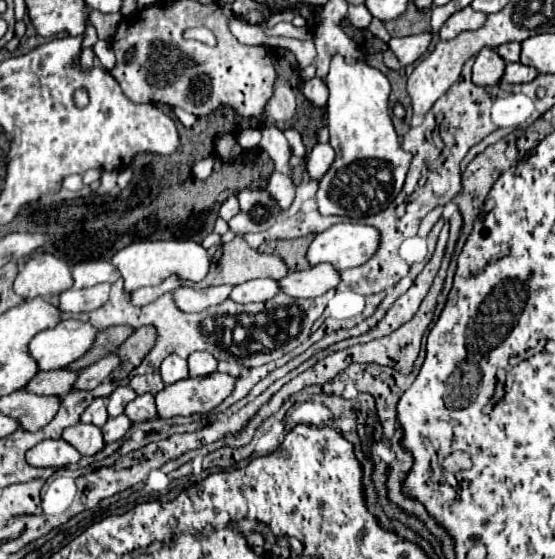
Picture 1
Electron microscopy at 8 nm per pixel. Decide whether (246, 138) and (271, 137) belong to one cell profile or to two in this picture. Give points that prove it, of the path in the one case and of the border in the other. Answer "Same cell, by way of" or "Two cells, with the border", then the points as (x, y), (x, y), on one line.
Two cells, with the border (259, 149), (259, 140), (261, 139), (262, 125)

